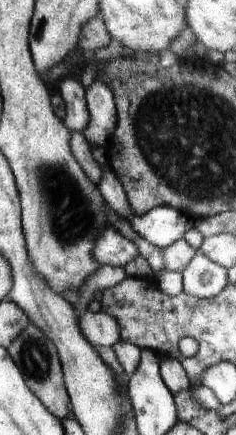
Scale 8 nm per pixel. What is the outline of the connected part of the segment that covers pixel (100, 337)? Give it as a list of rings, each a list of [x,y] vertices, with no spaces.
[[[88,309],[82,311],[80,327],[86,340],[98,347],[112,348],[114,343],[121,341],[116,319],[104,311],[98,313],[92,313]]]

